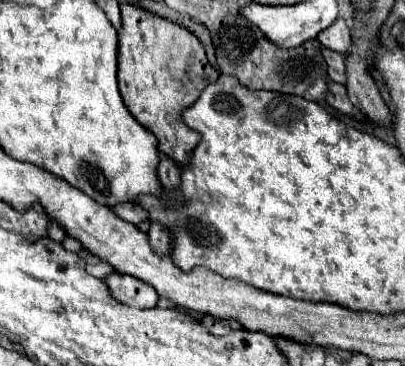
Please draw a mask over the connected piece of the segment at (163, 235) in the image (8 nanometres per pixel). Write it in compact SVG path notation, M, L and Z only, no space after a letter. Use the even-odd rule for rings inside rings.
M150 224L150 230L148 230L148 238L150 238L150 246L154 248L156 254L160 256L166 256L170 252L170 234L164 230L162 224Z

